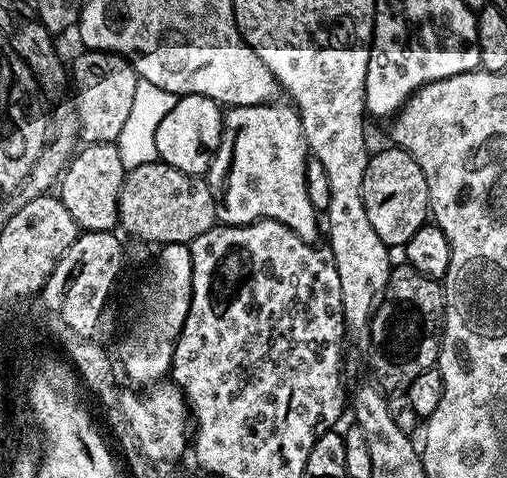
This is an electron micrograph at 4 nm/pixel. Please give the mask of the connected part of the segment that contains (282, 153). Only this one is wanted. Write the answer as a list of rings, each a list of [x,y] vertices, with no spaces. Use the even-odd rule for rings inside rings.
[[[291,104],[237,105],[224,114],[224,138],[220,141],[206,180],[217,205],[216,220],[220,225],[251,225],[253,221],[277,221],[294,231],[303,241],[315,242],[322,225],[316,222],[318,210],[310,203],[306,191],[306,167],[310,160],[308,144],[302,131],[300,115]]]

